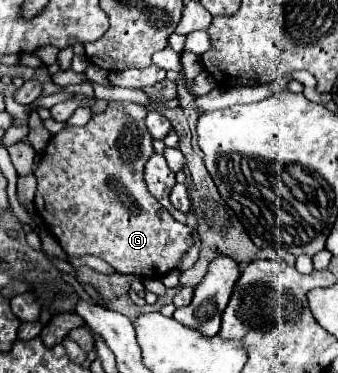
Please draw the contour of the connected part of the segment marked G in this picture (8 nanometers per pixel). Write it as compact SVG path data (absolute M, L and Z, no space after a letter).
M110 103L104 113L92 115L84 127L66 125L62 133L54 135L34 171L38 179L34 207L46 229L70 257L94 255L110 263L116 273L122 275L164 277L176 269L182 255L192 249L194 227L190 223L174 221L168 211L152 199L144 183L144 163L154 153L152 137L144 125L146 113L148 111L138 103Z

